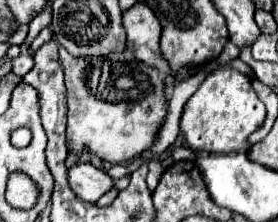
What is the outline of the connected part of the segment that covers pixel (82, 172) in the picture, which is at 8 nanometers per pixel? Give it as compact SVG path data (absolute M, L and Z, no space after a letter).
M76 163L68 169L68 177L72 191L88 203L96 203L106 191L114 189L114 179L92 163Z

